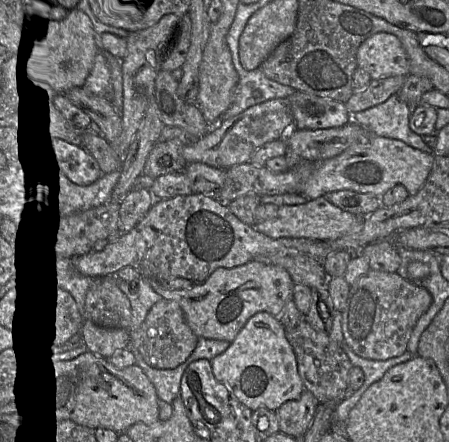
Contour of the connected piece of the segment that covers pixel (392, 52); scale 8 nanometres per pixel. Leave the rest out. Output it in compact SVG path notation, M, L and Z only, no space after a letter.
M379 32L364 40L356 54L357 67L366 71L371 79L385 79L392 76L407 76L410 65L400 40L391 33Z

